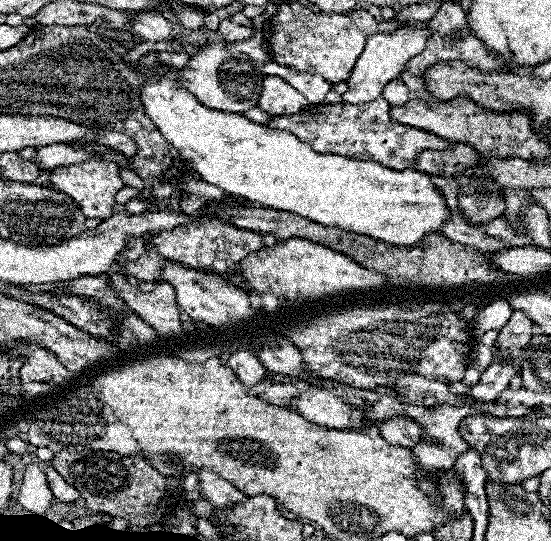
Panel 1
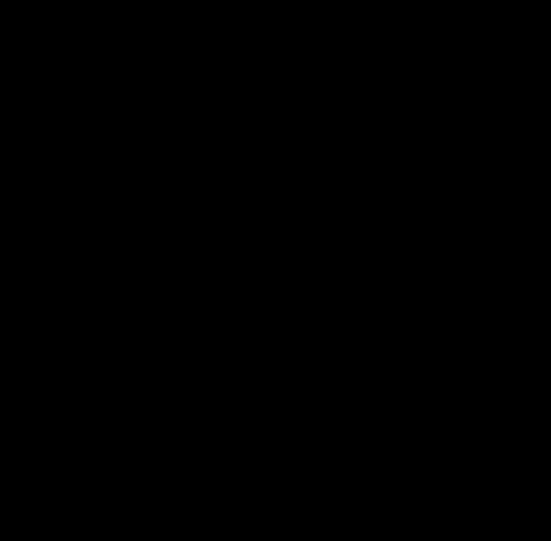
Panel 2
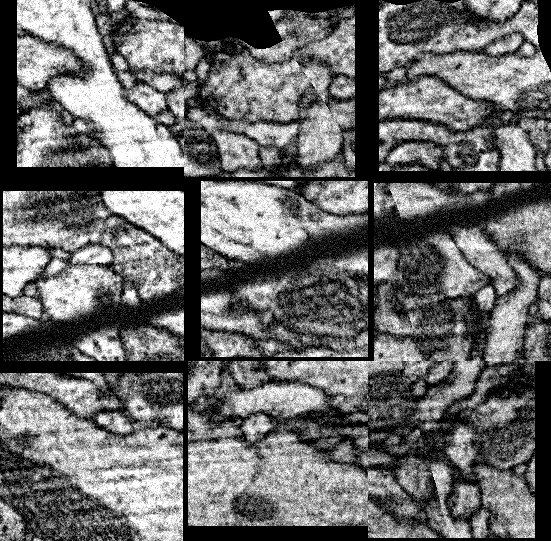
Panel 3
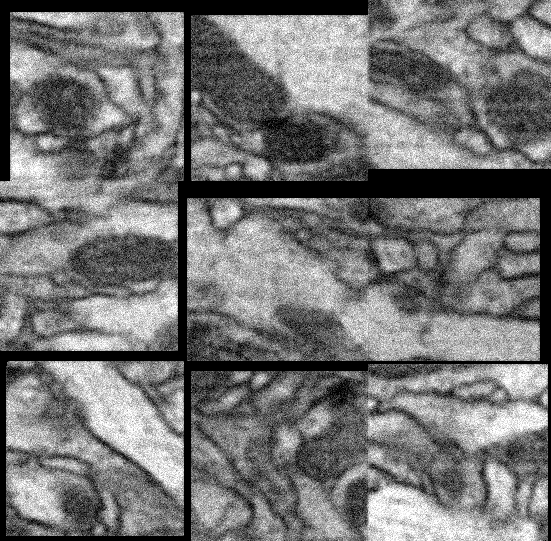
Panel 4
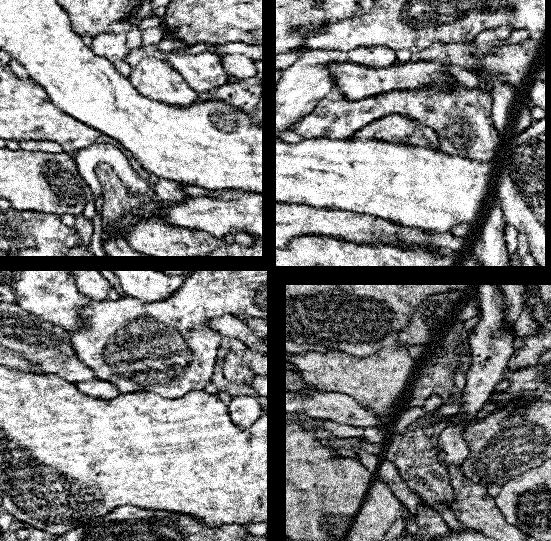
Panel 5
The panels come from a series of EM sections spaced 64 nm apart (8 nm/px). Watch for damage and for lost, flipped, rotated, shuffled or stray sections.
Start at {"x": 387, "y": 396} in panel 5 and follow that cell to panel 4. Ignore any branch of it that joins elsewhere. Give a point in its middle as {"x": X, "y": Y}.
{"x": 171, "y": 324}

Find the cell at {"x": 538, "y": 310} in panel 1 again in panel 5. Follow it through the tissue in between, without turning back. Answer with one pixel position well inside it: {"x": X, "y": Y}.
{"x": 348, "y": 307}

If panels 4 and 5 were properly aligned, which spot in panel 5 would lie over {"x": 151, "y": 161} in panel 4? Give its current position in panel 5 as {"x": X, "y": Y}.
{"x": 494, "y": 352}

